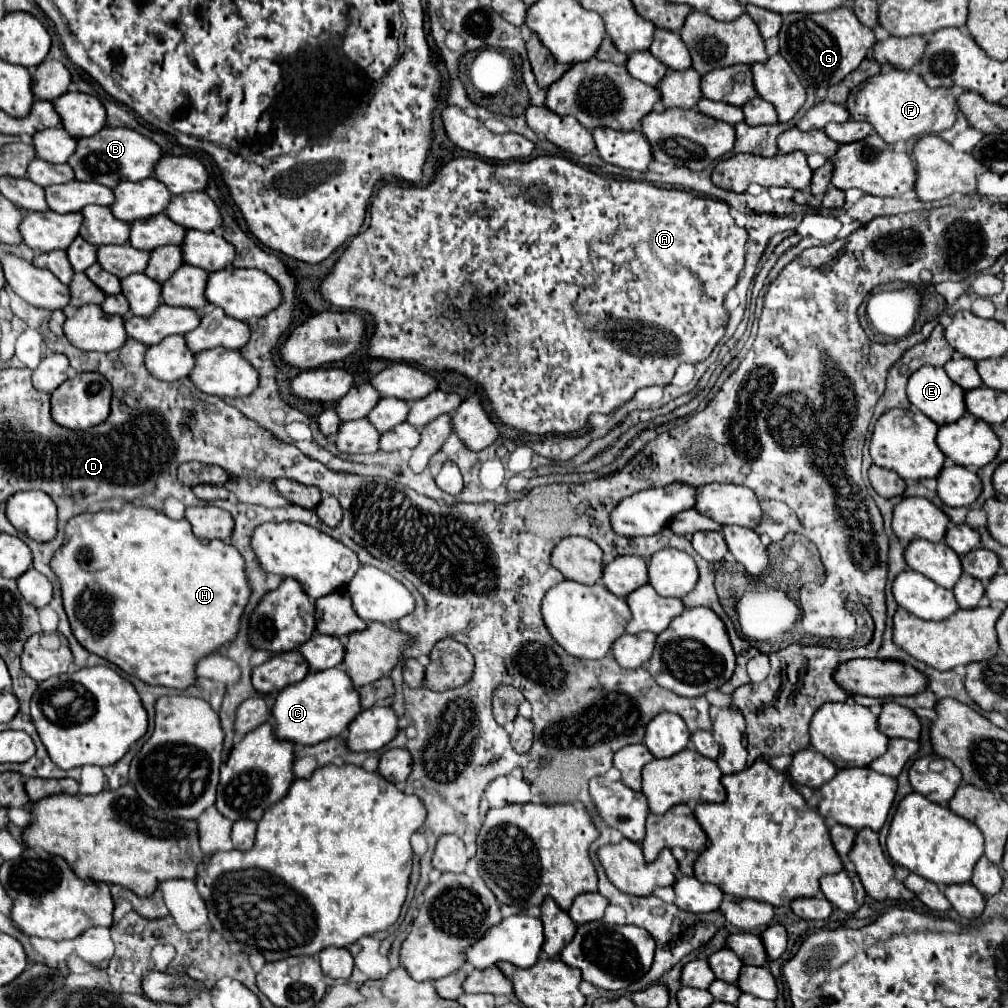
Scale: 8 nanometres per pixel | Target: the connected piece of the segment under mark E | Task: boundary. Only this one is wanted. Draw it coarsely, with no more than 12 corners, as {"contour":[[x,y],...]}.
{"contour":[[936,366],[910,376],[908,398],[938,426],[966,412],[964,390]]}

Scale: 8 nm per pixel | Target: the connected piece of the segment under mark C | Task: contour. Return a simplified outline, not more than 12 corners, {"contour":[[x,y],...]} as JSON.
{"contour":[[342,668],[286,686],[270,710],[278,740],[340,736],[360,710]]}

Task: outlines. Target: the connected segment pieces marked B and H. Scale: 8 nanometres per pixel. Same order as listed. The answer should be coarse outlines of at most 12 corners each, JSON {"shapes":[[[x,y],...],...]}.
{"shapes":[[[130,128],[78,140],[76,180],[116,188],[154,174],[162,148]],[[126,502],[50,562],[76,640],[186,688],[250,598],[244,560]]]}

